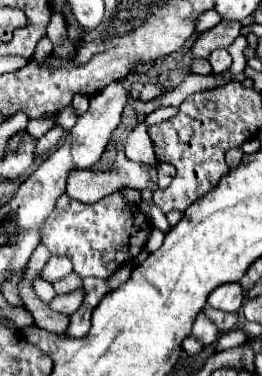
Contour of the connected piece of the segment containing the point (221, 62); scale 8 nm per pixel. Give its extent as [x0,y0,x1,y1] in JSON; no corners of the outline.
[209,48,231,74]

